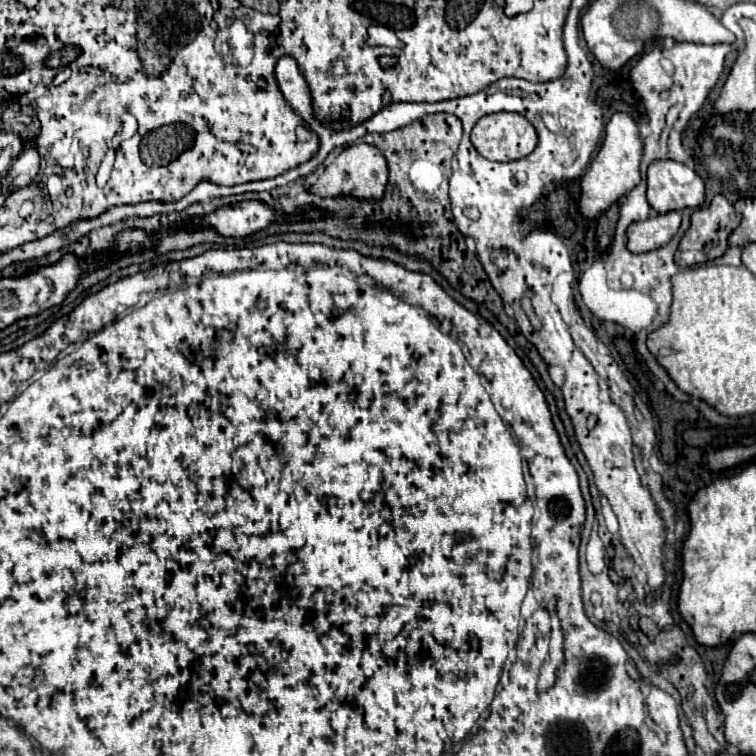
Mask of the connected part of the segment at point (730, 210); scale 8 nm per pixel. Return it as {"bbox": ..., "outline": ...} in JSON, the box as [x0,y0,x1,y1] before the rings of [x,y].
{"bbox":[676,195,740,267],"outline":[[[716,195],[706,209],[696,209],[692,213],[692,225],[684,233],[684,237],[682,237],[680,245],[678,245],[676,263],[680,267],[692,267],[692,265],[704,263],[704,261],[694,261],[694,259],[716,259],[716,257],[722,257],[724,251],[728,249],[728,235],[738,227],[738,223],[740,223],[740,215],[734,211],[734,207],[722,195]]]}

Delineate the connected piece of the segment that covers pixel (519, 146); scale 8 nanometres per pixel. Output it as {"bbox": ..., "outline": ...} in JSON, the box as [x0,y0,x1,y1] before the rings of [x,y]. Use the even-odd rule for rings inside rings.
{"bbox":[472,115,538,161],"outline":[[[486,115],[474,125],[472,145],[490,161],[518,161],[536,149],[538,133],[524,115]]]}

